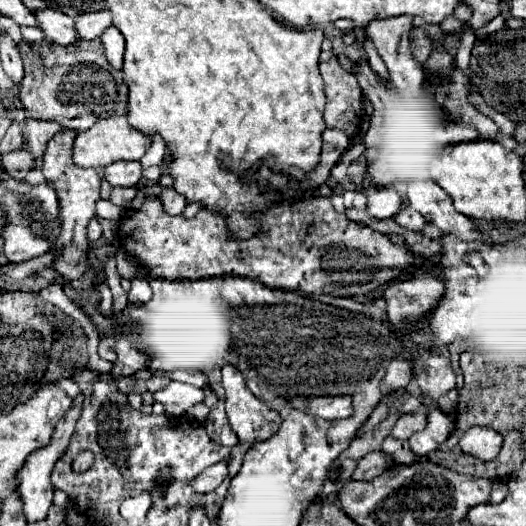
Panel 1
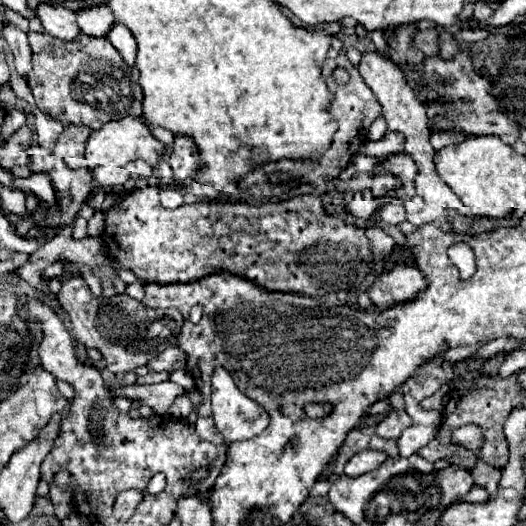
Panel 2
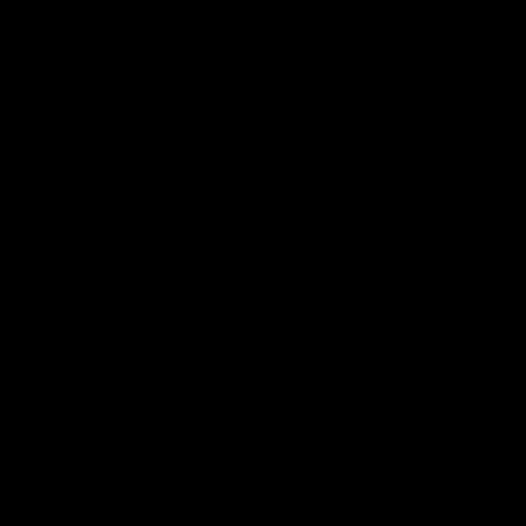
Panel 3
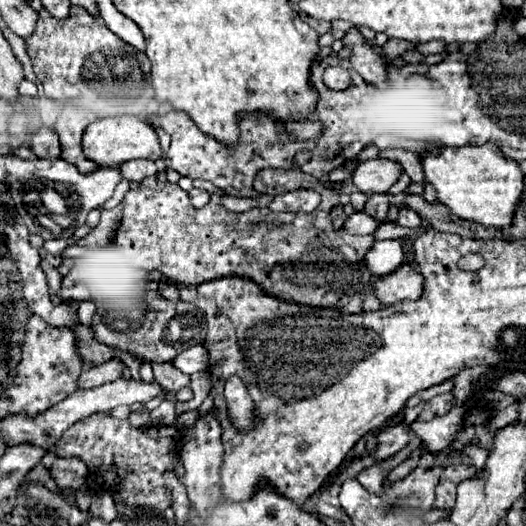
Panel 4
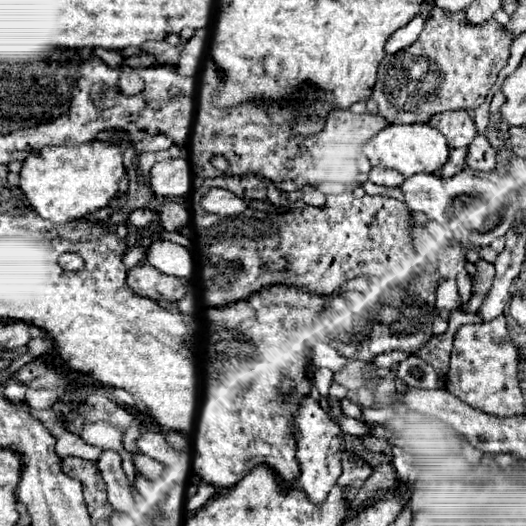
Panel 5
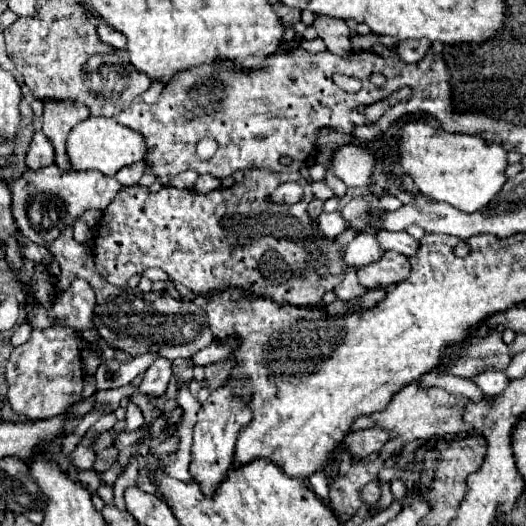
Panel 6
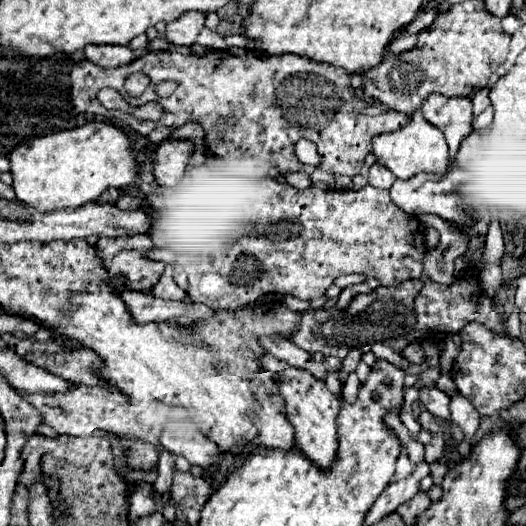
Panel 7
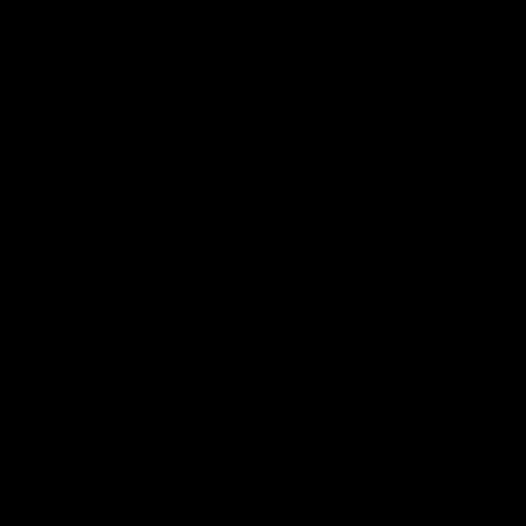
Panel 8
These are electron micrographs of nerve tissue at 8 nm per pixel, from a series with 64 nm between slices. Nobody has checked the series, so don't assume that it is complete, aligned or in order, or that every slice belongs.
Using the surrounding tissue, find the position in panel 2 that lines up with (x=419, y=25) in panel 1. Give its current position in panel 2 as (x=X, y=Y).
(x=430, y=26)

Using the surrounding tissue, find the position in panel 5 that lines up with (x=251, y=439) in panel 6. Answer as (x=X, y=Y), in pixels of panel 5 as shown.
(x=273, y=439)

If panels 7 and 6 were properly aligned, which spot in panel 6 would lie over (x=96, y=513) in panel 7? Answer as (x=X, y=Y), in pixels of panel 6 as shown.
(x=441, y=517)

